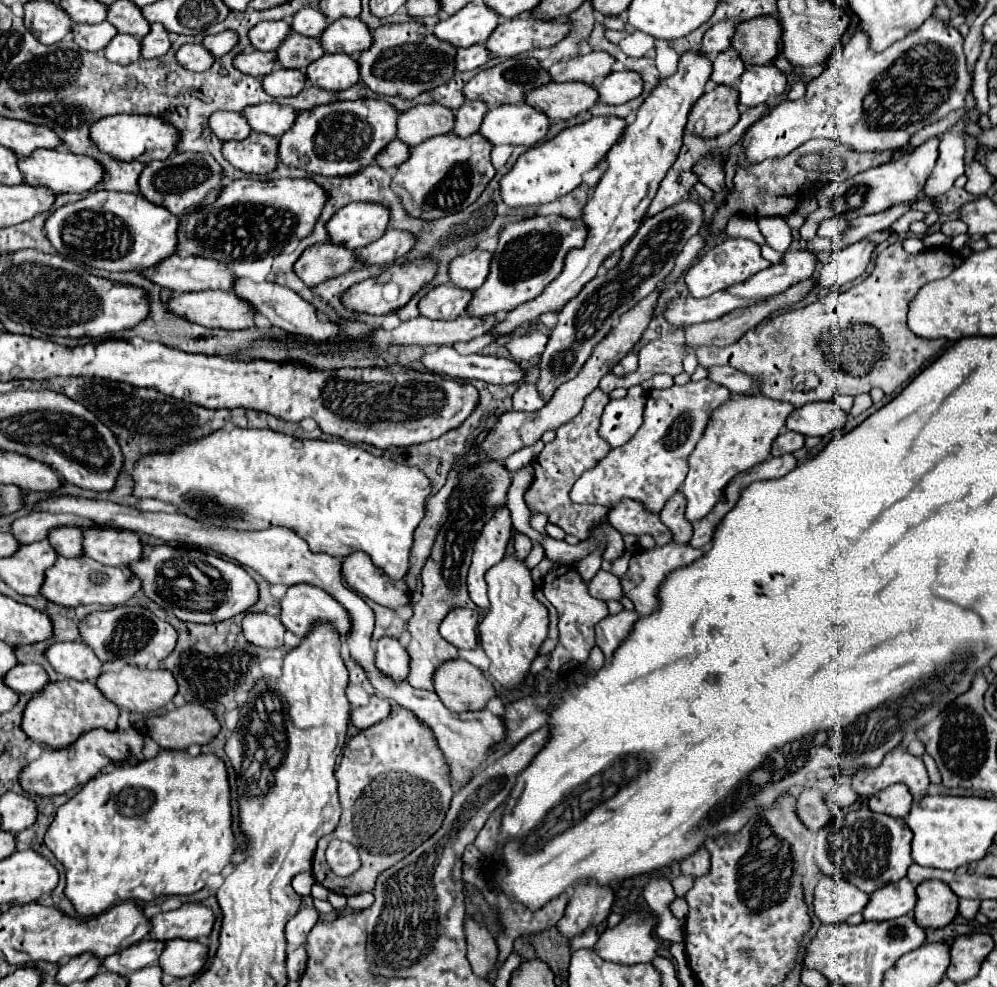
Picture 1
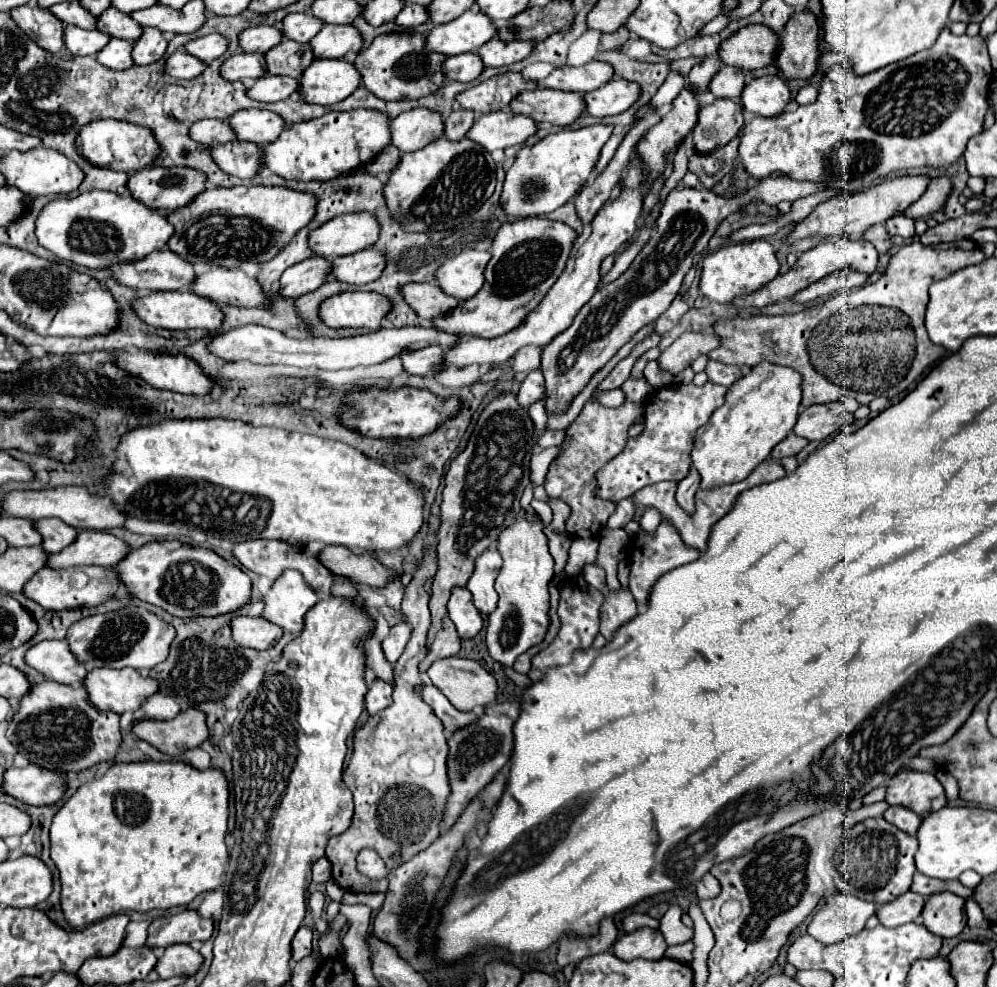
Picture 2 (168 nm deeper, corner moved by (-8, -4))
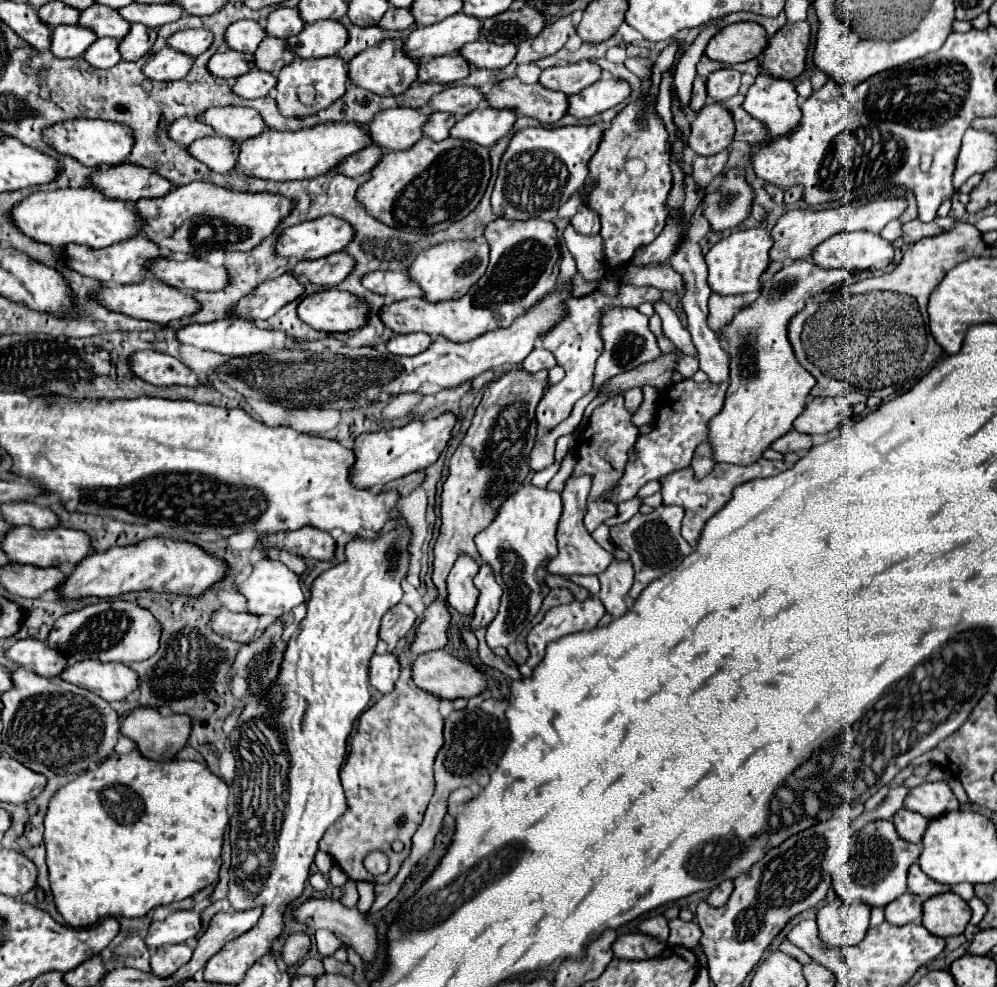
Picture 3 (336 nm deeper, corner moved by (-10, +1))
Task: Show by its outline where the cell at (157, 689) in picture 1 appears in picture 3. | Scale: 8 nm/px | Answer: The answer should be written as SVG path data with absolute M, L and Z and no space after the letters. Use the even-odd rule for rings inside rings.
M74 662L66 668L62 678L74 686L94 692L106 702L122 702L138 690L138 674L120 662Z

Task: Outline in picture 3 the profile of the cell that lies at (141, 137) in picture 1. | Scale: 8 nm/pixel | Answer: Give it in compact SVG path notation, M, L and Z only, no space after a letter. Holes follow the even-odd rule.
M66 120L60 124L54 124L46 128L46 144L56 148L60 154L68 154L76 160L80 160L84 166L118 166L122 164L134 146L134 134L132 128L118 122L108 120Z

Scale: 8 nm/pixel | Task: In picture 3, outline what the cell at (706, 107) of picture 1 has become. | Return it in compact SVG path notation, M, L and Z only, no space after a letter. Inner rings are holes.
M712 102L706 104L692 122L688 146L700 156L712 156L728 148L734 132L736 126L730 110L726 110L720 102Z

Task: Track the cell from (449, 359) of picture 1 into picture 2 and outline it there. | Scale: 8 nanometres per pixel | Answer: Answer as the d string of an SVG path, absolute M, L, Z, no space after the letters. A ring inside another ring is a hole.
M426 347L416 351L400 353L402 365L412 375L436 375L442 367L442 349L440 347Z

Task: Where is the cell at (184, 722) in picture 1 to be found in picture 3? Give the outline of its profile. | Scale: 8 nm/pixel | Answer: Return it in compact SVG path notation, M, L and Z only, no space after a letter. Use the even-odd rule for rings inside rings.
M136 708L132 710L120 728L122 736L132 738L138 744L138 750L146 758L154 760L172 760L188 742L192 732L192 720L186 714L172 714L172 716L160 716L154 708Z

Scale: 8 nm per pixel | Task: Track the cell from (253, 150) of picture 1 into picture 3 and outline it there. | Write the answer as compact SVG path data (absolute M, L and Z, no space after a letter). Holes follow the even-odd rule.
M212 136L196 140L188 146L188 152L196 156L196 160L204 162L210 170L228 174L236 168L238 162L238 146L240 142L234 142L226 136Z

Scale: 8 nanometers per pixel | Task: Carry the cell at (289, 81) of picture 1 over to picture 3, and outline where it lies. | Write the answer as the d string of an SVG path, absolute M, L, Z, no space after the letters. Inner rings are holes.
M252 68L248 74L236 80L232 90L242 98L264 98L276 88L276 84L278 84L278 78L274 74Z

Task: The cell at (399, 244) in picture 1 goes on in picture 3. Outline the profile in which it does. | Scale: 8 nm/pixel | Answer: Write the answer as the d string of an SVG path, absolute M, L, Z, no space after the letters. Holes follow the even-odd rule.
M342 250L342 252L336 252L334 256L296 262L292 266L292 272L296 276L304 276L306 280L318 286L336 286L352 274L354 266L356 266L354 258L346 250Z

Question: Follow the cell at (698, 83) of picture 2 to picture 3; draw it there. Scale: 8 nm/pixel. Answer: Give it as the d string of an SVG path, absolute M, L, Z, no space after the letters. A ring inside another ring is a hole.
M696 76L694 88L692 88L692 102L690 102L690 108L692 108L694 112L698 112L698 110L706 104L706 96L708 96L708 92L706 92L706 82L704 82L700 76Z

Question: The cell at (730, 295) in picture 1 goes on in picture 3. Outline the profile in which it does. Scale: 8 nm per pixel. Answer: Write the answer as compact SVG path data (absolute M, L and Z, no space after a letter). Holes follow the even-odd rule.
M870 232L834 234L812 252L812 264L824 270L846 268L848 272L880 270L892 262L894 246Z

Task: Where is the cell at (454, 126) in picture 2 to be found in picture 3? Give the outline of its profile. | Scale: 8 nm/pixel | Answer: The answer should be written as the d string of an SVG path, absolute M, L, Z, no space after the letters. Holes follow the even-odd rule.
M434 112L424 124L424 136L432 140L444 140L450 136L450 128L456 124L456 116L448 112Z

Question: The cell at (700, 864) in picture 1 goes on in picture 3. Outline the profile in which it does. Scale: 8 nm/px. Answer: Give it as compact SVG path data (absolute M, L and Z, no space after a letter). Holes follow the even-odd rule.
M724 880L724 882L718 884L716 888L712 888L712 892L710 892L710 896L708 896L708 904L710 904L710 906L722 906L722 904L728 900L732 888L734 888L734 886L732 886L732 880Z

